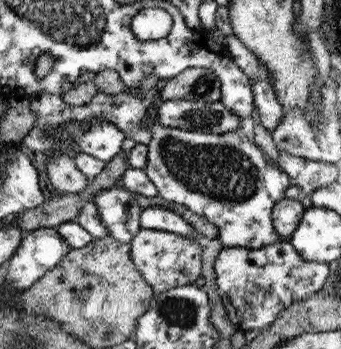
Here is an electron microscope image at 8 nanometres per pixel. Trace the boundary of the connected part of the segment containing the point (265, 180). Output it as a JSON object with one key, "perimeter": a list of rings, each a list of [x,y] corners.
{"perimeter":[[[157,120],[151,124],[149,130],[152,132],[152,139],[147,144],[147,165],[143,169],[161,198],[175,204],[183,204],[217,226],[218,238],[224,247],[260,249],[276,242],[290,242],[290,236],[276,233],[272,223],[272,210],[285,198],[286,190],[293,182],[279,166],[279,162],[271,161],[262,149],[247,139],[243,129],[223,134],[207,134],[205,131],[163,126]]]}

